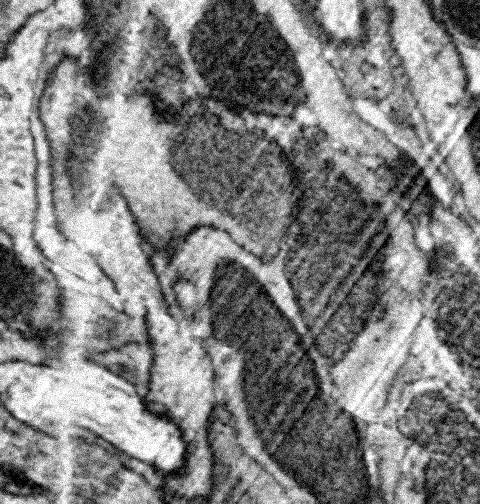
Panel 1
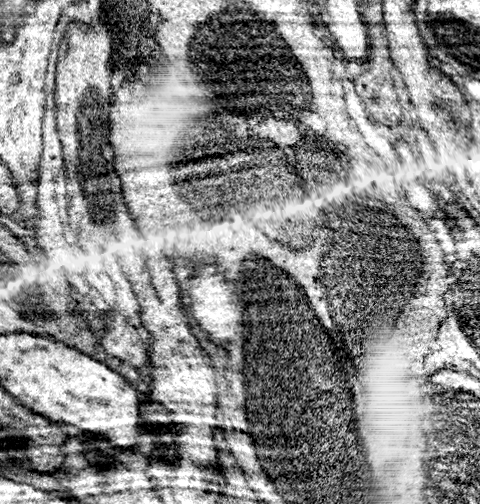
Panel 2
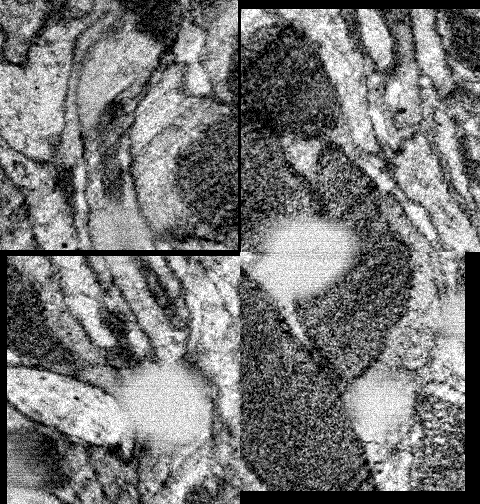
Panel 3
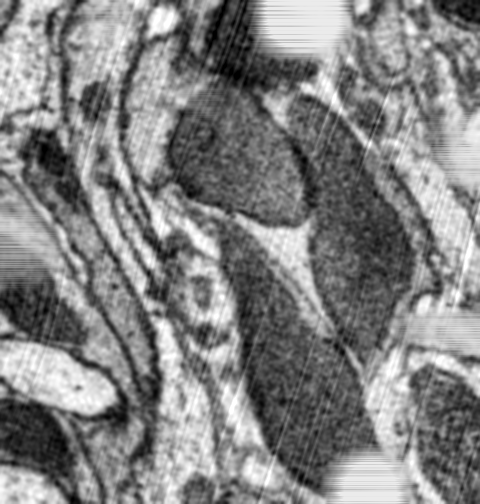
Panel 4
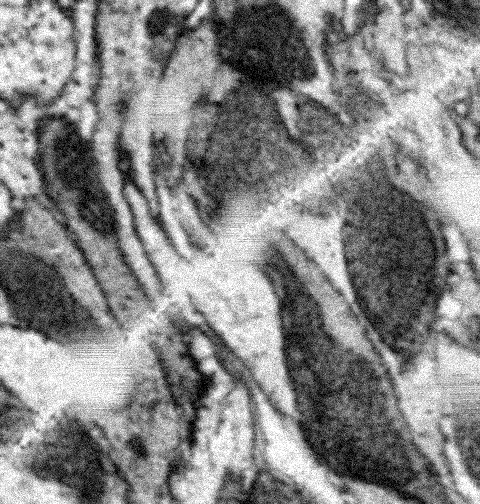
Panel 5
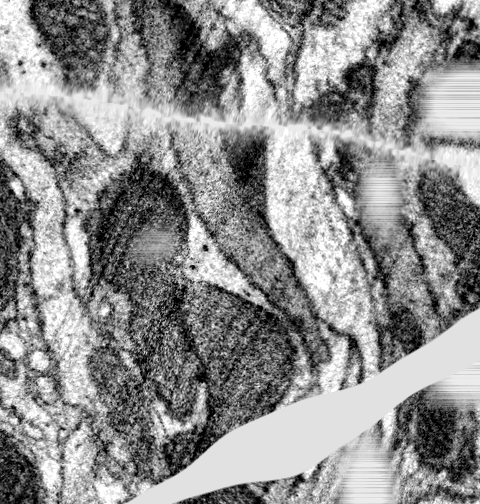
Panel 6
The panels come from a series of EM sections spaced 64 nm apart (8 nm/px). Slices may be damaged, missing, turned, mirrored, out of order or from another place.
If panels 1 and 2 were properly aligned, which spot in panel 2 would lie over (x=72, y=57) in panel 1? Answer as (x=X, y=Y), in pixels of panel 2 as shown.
(x=81, y=47)

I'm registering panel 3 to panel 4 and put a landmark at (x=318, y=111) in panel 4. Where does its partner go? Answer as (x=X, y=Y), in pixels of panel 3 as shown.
(x=337, y=151)

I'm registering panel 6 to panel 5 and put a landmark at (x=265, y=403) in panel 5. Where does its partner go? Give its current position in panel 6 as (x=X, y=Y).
(x=276, y=101)

